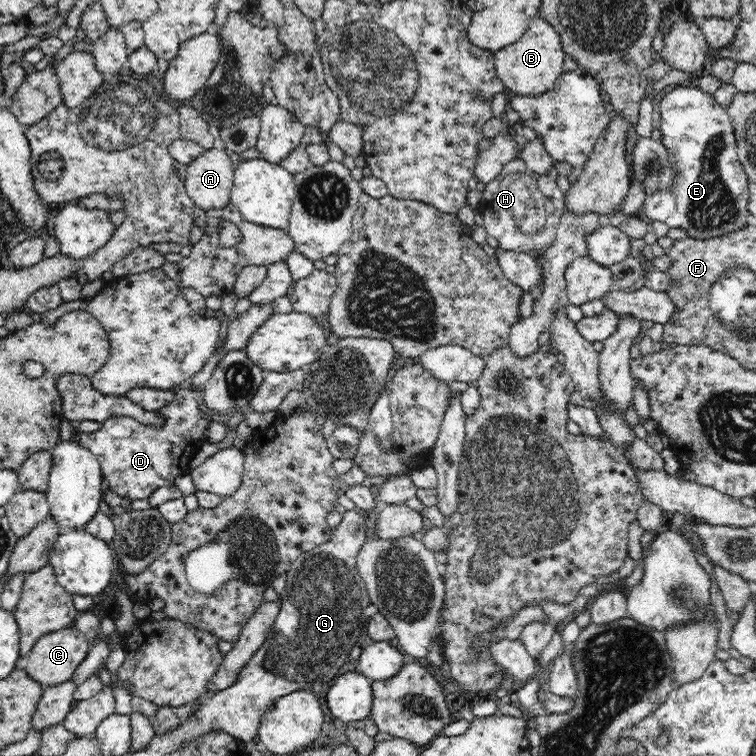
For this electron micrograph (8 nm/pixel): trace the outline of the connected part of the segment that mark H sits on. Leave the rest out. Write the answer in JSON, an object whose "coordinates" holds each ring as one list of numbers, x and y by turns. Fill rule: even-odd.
{"coordinates":[[518,158,498,178,485,186,478,210,484,217,485,232,498,240,497,250,542,254,554,242,559,220,566,209,566,193,558,185,556,164,546,173,532,172],[527,173,528,177,518,176]]}

